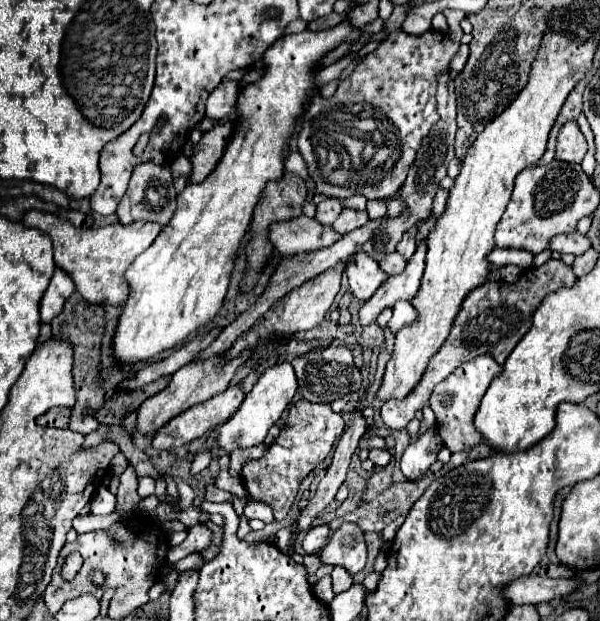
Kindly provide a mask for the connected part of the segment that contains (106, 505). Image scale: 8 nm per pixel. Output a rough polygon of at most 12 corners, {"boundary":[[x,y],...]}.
{"boundary":[[99,487],[89,507],[93,515],[111,515],[115,495]]}

